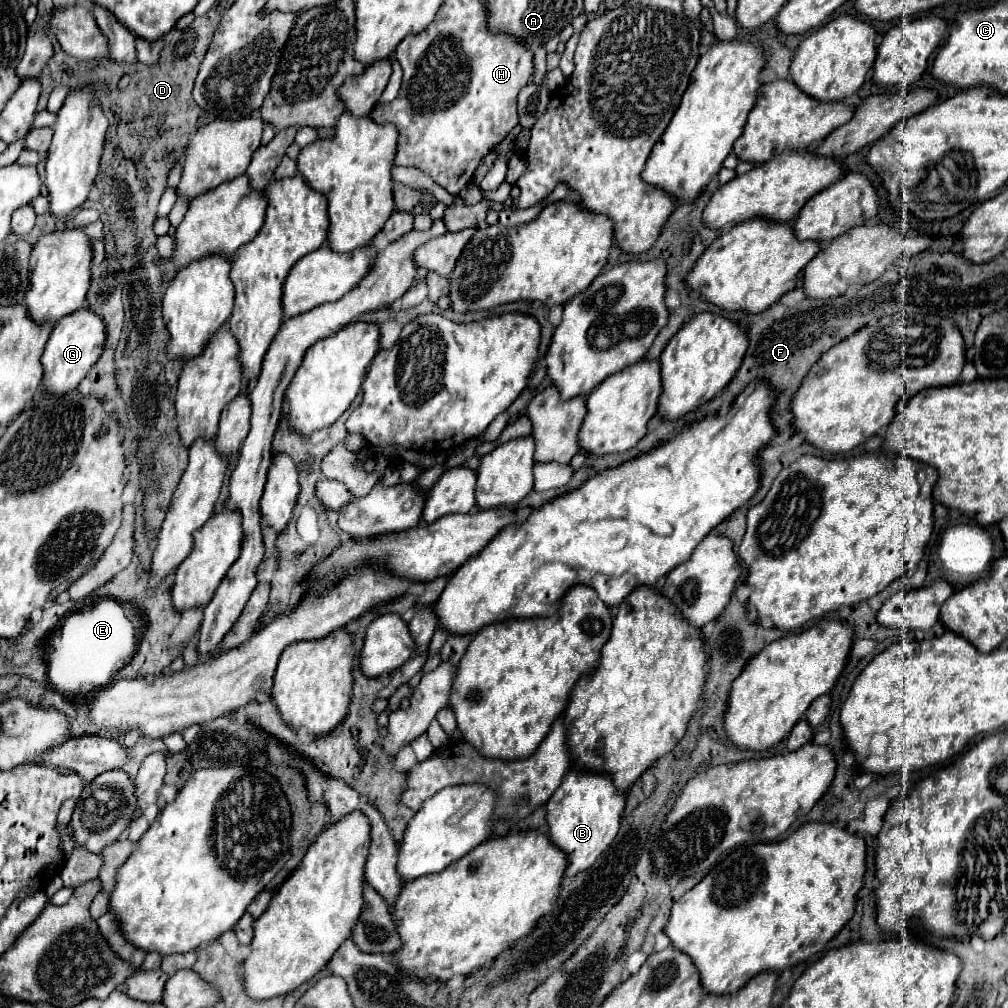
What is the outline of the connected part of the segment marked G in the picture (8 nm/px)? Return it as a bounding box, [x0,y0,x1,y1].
[42,309,106,395]

